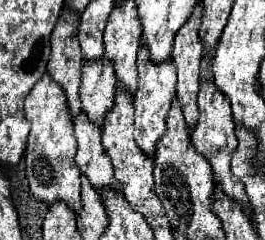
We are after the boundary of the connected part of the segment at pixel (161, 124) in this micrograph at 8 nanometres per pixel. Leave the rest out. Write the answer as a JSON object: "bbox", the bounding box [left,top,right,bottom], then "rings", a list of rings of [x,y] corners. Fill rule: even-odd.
{"bbox":[133,51,175,159],"rings":[[[139,51],[137,55],[137,69],[139,69],[139,87],[133,99],[135,105],[135,141],[141,147],[141,151],[155,159],[155,147],[157,141],[167,133],[167,113],[171,109],[171,101],[175,99],[175,67],[171,67],[171,61],[163,63],[163,67],[151,67],[147,63],[147,51]]]}

